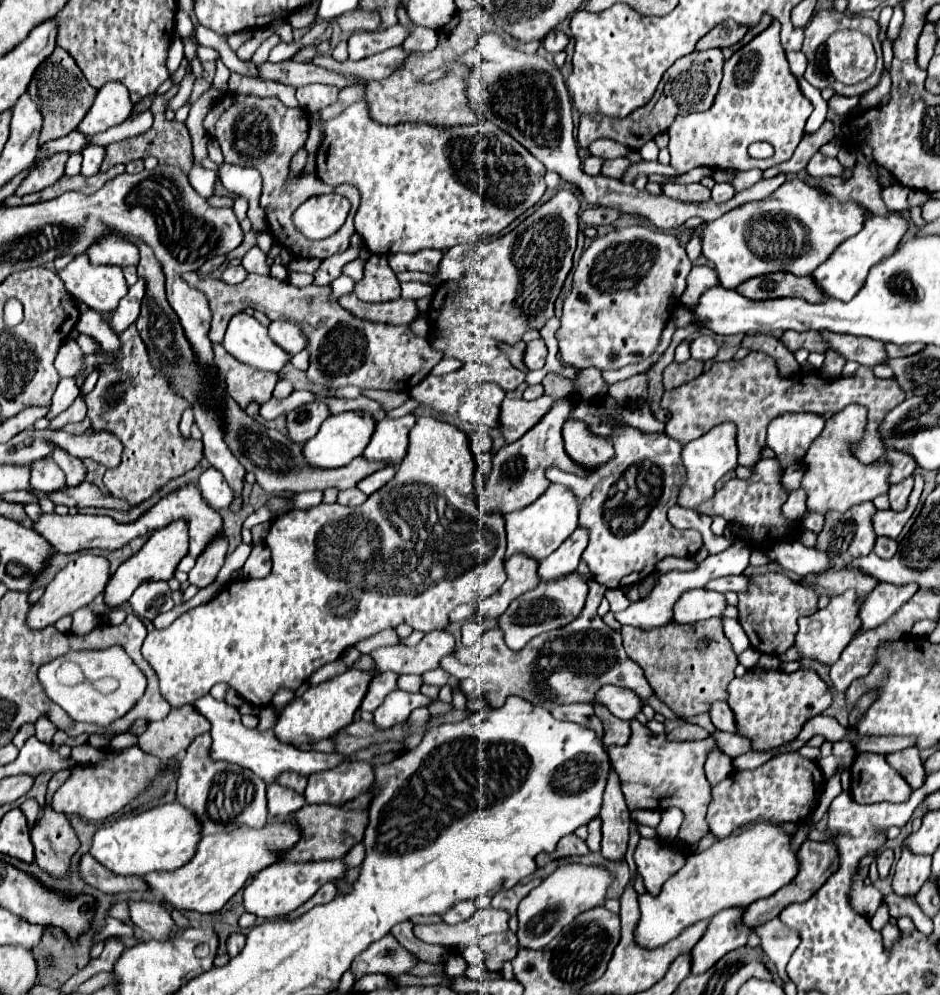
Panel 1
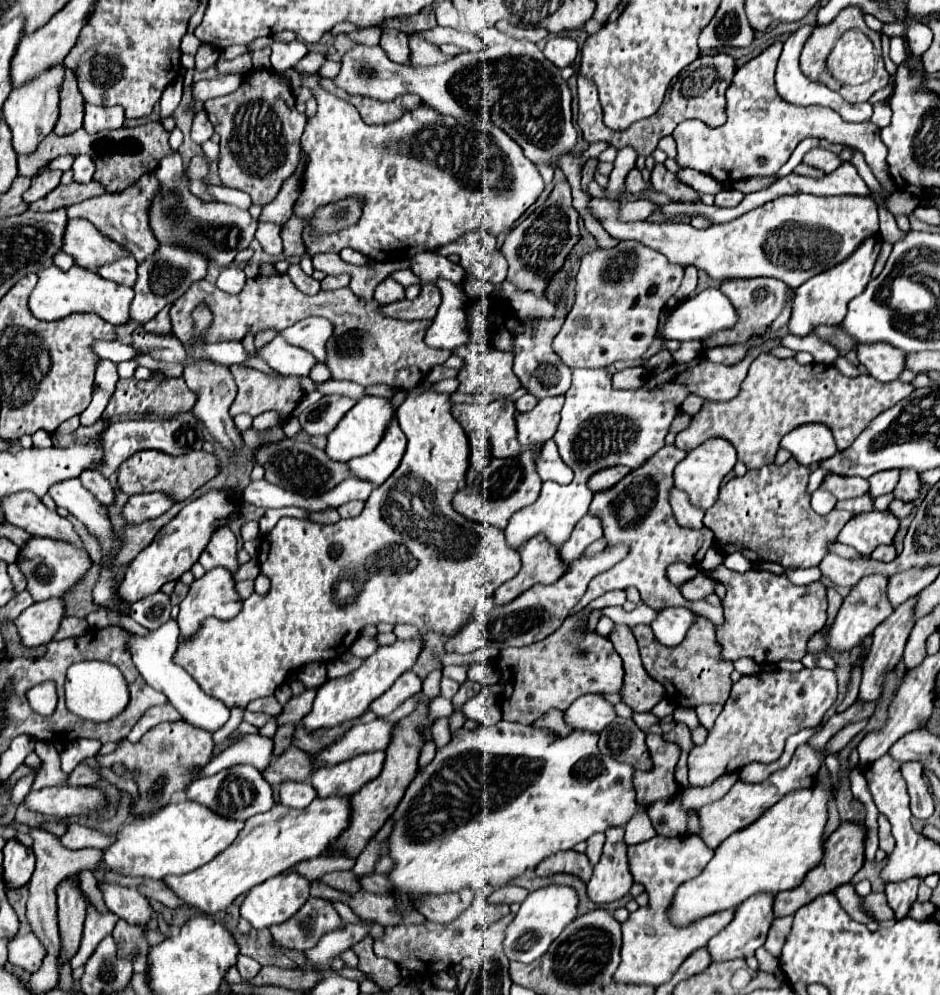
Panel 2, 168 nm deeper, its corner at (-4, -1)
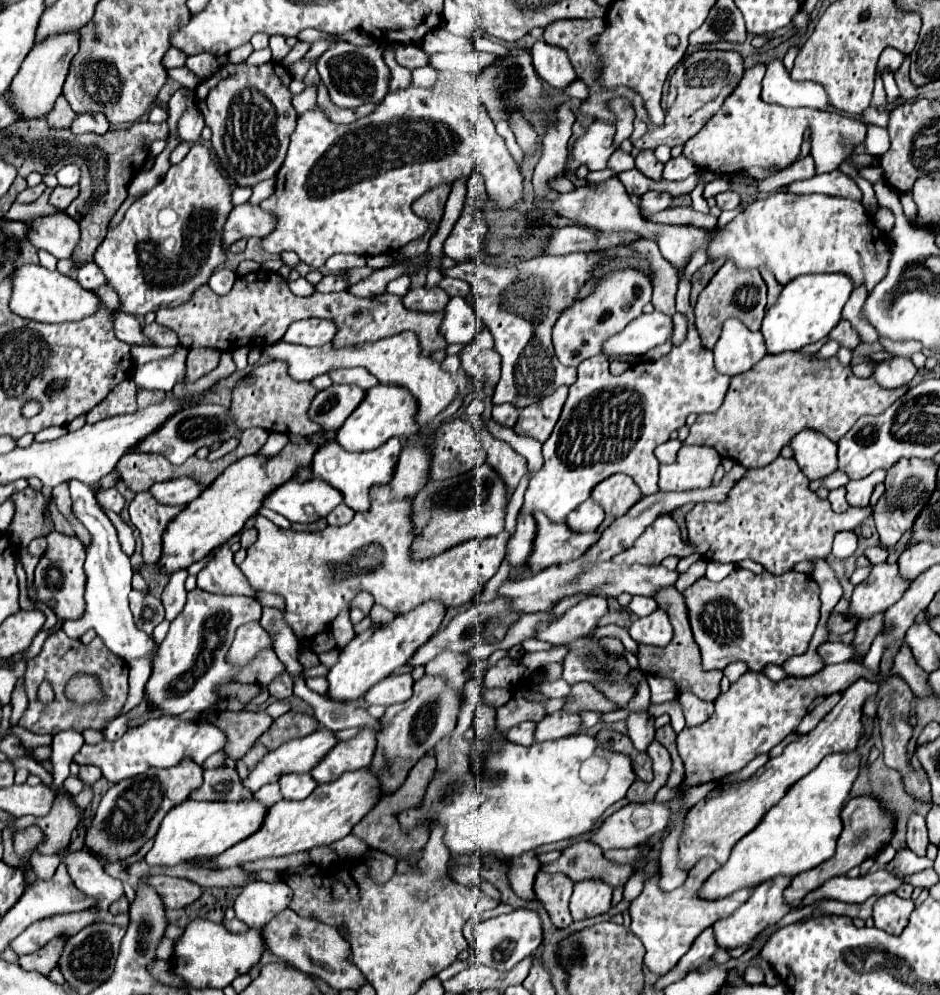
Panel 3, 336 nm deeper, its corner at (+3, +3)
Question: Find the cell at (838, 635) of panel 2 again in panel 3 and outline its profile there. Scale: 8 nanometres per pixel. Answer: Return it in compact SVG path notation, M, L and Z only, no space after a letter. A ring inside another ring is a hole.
M875 564L869 578L855 586L849 610L857 612L857 616L869 618L877 612L885 612L891 604L895 604L911 582L899 574L897 564Z

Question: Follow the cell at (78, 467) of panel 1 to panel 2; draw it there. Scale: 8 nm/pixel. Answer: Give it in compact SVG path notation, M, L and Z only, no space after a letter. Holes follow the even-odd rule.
M82 470L82 474L78 478L80 478L82 486L86 486L86 490L90 490L98 498L98 502L112 504L114 490L112 490L110 482L98 470Z

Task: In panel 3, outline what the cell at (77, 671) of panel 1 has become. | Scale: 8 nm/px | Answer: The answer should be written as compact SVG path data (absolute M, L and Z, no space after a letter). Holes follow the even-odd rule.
M77 674L67 684L67 696L71 700L75 700L77 704L89 704L89 702L101 698L103 692L101 692L99 680L95 676L91 676L91 674Z

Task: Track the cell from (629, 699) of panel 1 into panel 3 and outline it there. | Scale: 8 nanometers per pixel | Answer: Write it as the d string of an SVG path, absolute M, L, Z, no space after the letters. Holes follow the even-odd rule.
M553 712L547 714L541 722L535 726L535 742L545 742L545 740L557 740L563 736L571 736L581 730L581 718L579 714L569 714L569 712Z

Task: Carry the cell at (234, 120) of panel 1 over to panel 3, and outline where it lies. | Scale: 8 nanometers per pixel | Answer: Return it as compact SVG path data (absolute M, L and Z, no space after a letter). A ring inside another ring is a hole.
M279 62L261 66L225 64L195 90L195 102L211 128L211 144L221 166L237 186L253 186L265 178L275 178L287 154L289 136L297 114L291 106L291 74Z

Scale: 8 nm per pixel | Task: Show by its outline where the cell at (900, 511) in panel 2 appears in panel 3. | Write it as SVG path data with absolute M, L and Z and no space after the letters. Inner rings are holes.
M777 458L769 466L747 470L747 474L733 486L729 498L721 504L695 504L695 508L685 516L689 542L695 546L695 552L701 554L705 562L741 562L743 558L751 558L759 562L767 572L781 576L797 562L809 558L827 558L831 554L833 536L843 530L855 530L861 522L871 516L871 506L867 508L849 508L847 512L835 514L827 500L821 500L815 492L809 490L809 480L799 470L795 458Z

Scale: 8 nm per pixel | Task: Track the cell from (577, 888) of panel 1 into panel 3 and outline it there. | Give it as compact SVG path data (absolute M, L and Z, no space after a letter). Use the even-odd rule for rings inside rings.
M521 908L511 914L497 916L491 920L483 920L475 926L475 958L479 964L489 966L493 970L511 970L517 962L531 956L537 946L543 942L543 926L537 912Z

